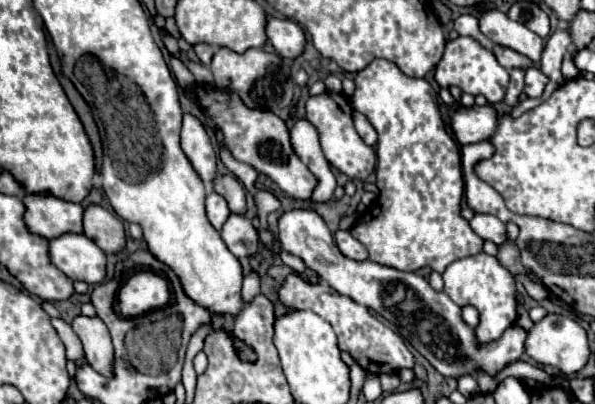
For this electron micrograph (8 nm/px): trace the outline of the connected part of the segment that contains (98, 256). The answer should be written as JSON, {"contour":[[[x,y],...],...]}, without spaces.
{"contour":[[[61,235],[49,241],[49,255],[73,281],[99,285],[107,275],[107,255],[85,235]]]}

